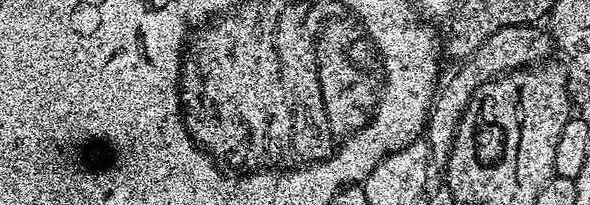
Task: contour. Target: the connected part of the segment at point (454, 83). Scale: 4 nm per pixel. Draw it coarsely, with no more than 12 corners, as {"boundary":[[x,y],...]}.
{"boundary":[[509,24],[485,37],[437,91],[424,125],[445,169],[458,122],[484,82],[545,61],[549,31]]}

